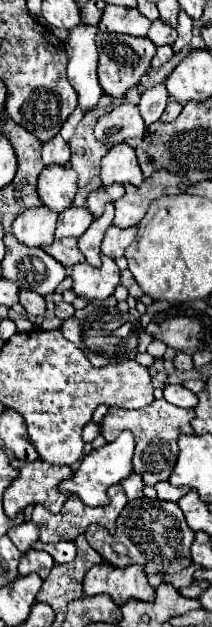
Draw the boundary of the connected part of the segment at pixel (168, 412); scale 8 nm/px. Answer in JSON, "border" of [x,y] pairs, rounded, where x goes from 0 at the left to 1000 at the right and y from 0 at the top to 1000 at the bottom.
{"border":[[[741,636],[712,646],[693,646],[684,652],[646,652],[646,656],[524,649],[514,659],[476,671],[476,694],[505,703],[533,703],[542,697],[561,697],[571,687],[608,684],[637,697],[627,751],[675,761],[675,770],[693,777],[722,777],[731,770],[797,764],[797,758],[825,745],[835,726],[844,726],[835,700],[844,700],[844,694],[901,694],[910,691],[910,681],[901,681],[910,665],[920,665],[910,652],[844,652],[807,643],[788,643],[778,636]]]}

